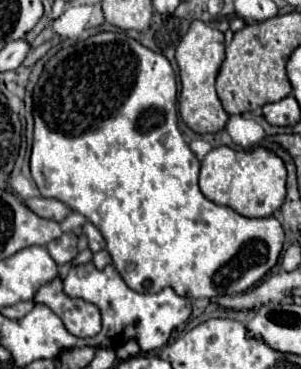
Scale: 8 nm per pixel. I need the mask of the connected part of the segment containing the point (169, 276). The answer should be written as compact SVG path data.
M101 32L85 42L65 48L57 52L47 64L45 72L39 78L35 92L33 92L33 118L35 118L35 134L33 134L33 152L31 152L31 174L33 180L45 198L55 198L63 204L67 204L73 212L83 214L87 220L91 220L103 234L107 242L107 252L111 254L115 270L121 274L125 284L141 294L157 294L163 288L173 288L183 298L215 298L223 294L237 294L245 292L251 286L255 286L279 260L279 254L283 250L283 228L275 216L267 218L245 218L237 214L235 210L227 206L219 206L211 200L207 200L199 190L199 160L185 144L178 127L177 111L177 78L171 64L163 54L155 54L153 50L147 50L137 40L129 38L125 32Z

